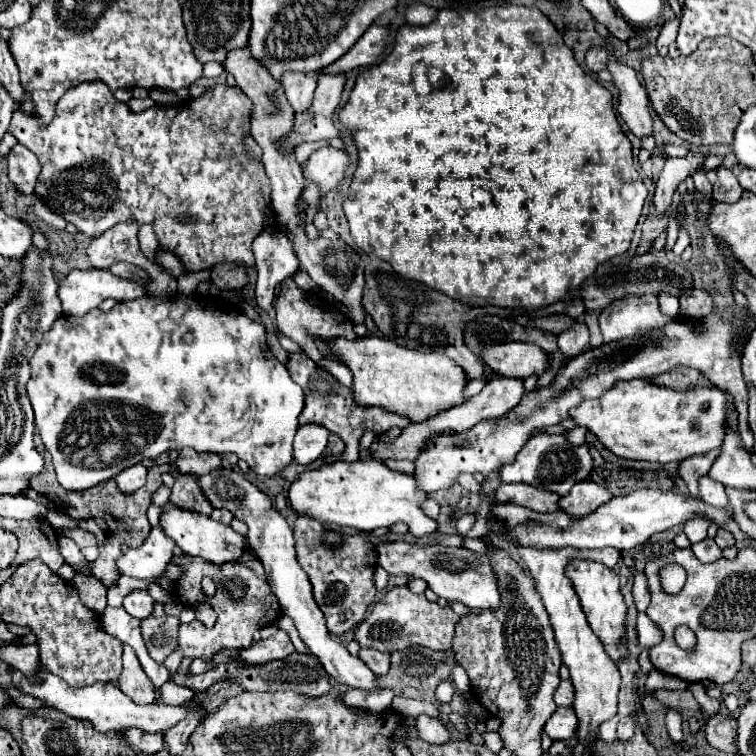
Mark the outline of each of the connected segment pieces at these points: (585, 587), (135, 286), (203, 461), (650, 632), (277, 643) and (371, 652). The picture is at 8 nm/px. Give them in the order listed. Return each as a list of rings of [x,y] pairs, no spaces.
[[[571,559],[565,567],[565,575],[569,577],[581,607],[587,615],[587,621],[593,629],[593,633],[603,641],[605,651],[611,655],[611,659],[615,659],[615,663],[619,659],[625,657],[625,649],[619,645],[619,639],[625,635],[625,625],[623,619],[627,615],[627,607],[623,601],[623,595],[619,591],[619,577],[613,569],[605,567],[599,561],[589,561],[589,559]]]
[[[75,269],[65,277],[63,283],[59,283],[59,299],[63,303],[63,311],[67,315],[75,315],[75,317],[89,313],[91,309],[99,307],[99,303],[109,299],[109,297],[115,301],[133,301],[133,299],[139,299],[143,295],[147,295],[147,289],[143,283],[115,277],[109,269],[85,269],[85,271]]]
[[[183,449],[179,451],[177,461],[179,463],[179,471],[183,475],[205,475],[213,469],[217,469],[217,465],[221,465],[221,457],[213,455],[213,453],[197,453],[193,449]]]
[[[637,615],[637,637],[639,637],[639,649],[651,649],[663,641],[663,631],[645,615]]]
[[[279,629],[273,637],[261,639],[257,643],[253,643],[251,647],[241,649],[239,655],[235,657],[235,661],[241,663],[241,665],[265,665],[269,661],[285,659],[293,651],[295,649],[293,649],[293,643],[291,643],[289,635]]]
[[[361,649],[359,659],[375,673],[375,675],[387,675],[389,671],[389,653],[381,653],[377,649]]]

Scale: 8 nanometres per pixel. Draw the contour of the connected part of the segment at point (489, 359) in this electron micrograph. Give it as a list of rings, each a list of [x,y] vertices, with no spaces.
[[[503,343],[485,347],[479,353],[481,363],[495,375],[525,379],[529,375],[541,375],[547,371],[547,355],[529,343]]]

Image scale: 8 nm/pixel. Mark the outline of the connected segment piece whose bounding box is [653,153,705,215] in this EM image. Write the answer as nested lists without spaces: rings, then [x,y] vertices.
[[[689,153],[687,157],[669,157],[665,161],[665,167],[659,175],[659,181],[655,185],[655,197],[653,197],[653,205],[657,209],[657,213],[665,215],[671,207],[671,199],[675,189],[679,187],[679,183],[685,181],[685,177],[691,173],[691,169],[703,165],[705,155],[703,153]]]

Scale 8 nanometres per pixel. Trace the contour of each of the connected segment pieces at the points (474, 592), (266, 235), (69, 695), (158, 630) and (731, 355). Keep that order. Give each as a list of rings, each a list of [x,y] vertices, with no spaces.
[[[407,541],[385,543],[377,547],[377,565],[383,567],[389,575],[413,575],[427,581],[429,589],[443,597],[447,603],[459,601],[471,609],[497,609],[499,607],[499,583],[489,563],[489,557],[483,553],[473,553],[463,547],[445,547],[445,545],[415,545]]]
[[[263,227],[263,231],[253,241],[255,267],[257,267],[257,303],[261,309],[269,311],[273,307],[275,289],[287,277],[293,277],[299,269],[297,257],[293,255],[293,247],[283,233],[275,227]]]
[[[45,669],[39,671],[39,677],[43,679],[43,683],[31,685],[31,681],[21,675],[21,671],[13,671],[13,683],[23,693],[37,697],[37,699],[45,701],[49,707],[59,709],[67,715],[73,715],[77,719],[87,719],[99,731],[125,731],[125,729],[131,729],[131,727],[139,727],[139,729],[149,731],[149,733],[151,731],[167,731],[169,727],[177,725],[185,717],[185,707],[193,705],[193,701],[191,701],[191,703],[185,703],[185,705],[179,705],[179,707],[169,707],[165,703],[151,703],[151,705],[141,707],[141,705],[133,703],[117,685],[101,687],[101,683],[95,683],[95,685],[89,685],[89,687],[75,689],[75,687],[69,687],[61,677],[49,675]]]
[[[169,615],[141,621],[141,635],[153,661],[163,663],[165,657],[177,649],[177,627],[179,619]]]
[[[739,305],[725,307],[721,317],[705,317],[701,321],[701,333],[695,333],[689,325],[683,323],[669,323],[661,331],[655,331],[651,339],[621,339],[613,343],[605,343],[597,349],[591,349],[583,355],[573,357],[567,361],[567,365],[557,373],[555,383],[551,387],[545,387],[537,393],[525,393],[525,399],[509,411],[501,419],[487,419],[485,423],[477,423],[477,427],[471,427],[463,435],[441,435],[441,439],[433,439],[425,451],[415,461],[415,479],[417,487],[425,493],[433,493],[437,489],[445,489],[457,481],[457,475],[461,473],[479,473],[489,475],[491,471],[497,471],[505,463],[511,463],[515,455],[521,451],[521,447],[527,443],[533,429],[543,429],[549,425],[559,425],[563,419],[567,419],[567,411],[581,403],[583,397],[597,397],[605,387],[613,385],[617,379],[629,381],[629,379],[651,379],[655,375],[661,375],[675,365],[695,367],[701,373],[705,373],[715,387],[729,391],[735,397],[735,409],[739,413],[739,433],[745,449],[753,453],[753,433],[749,429],[747,421],[747,387],[741,379],[741,357],[737,355],[731,339],[731,317],[739,317],[749,323],[751,329],[755,329],[753,319],[747,315],[745,309]]]

